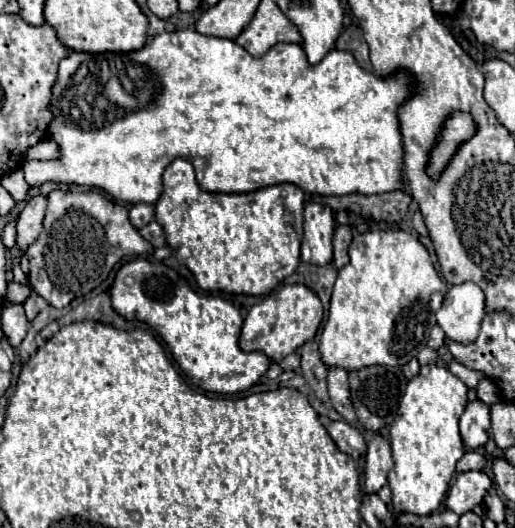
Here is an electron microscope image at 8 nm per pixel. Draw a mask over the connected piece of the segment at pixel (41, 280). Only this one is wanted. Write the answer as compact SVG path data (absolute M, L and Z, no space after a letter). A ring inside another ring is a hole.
M55 189L47 197L43 231L27 249L31 287L53 307L67 307L75 297L93 291L107 279L115 263L131 255L151 255L153 247L129 223L125 207L103 199L99 193Z

